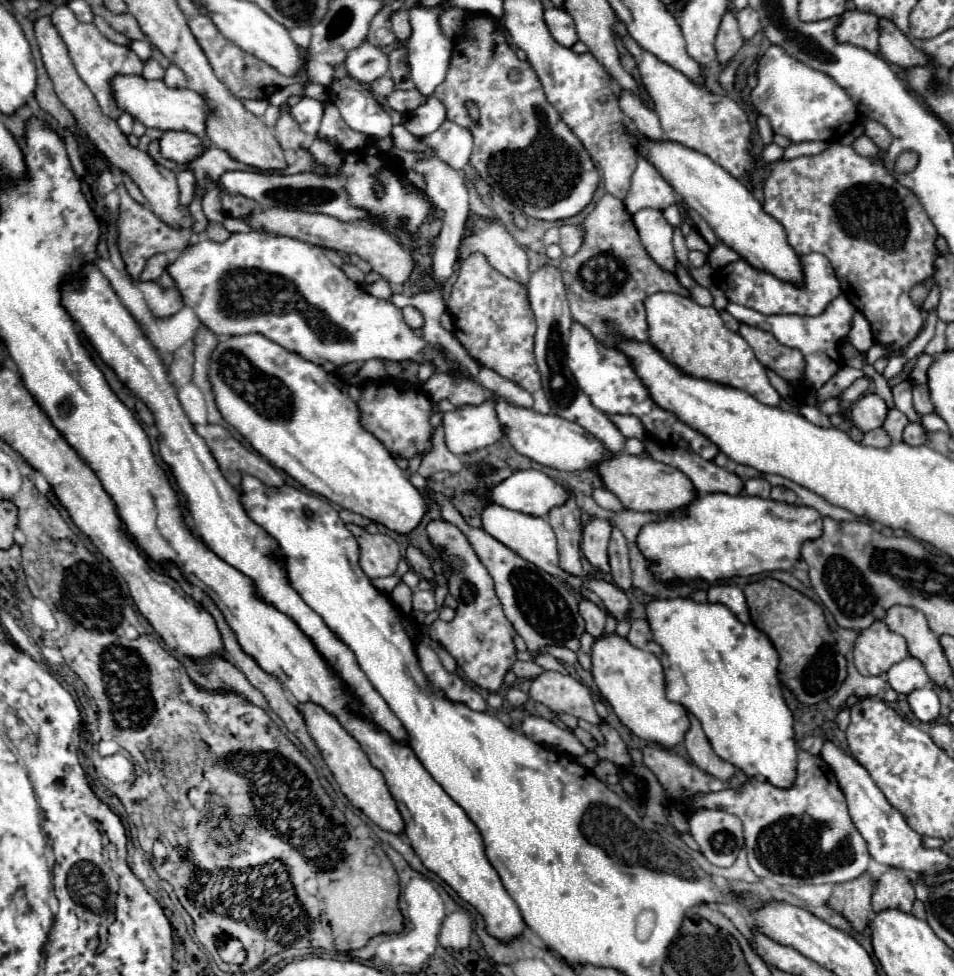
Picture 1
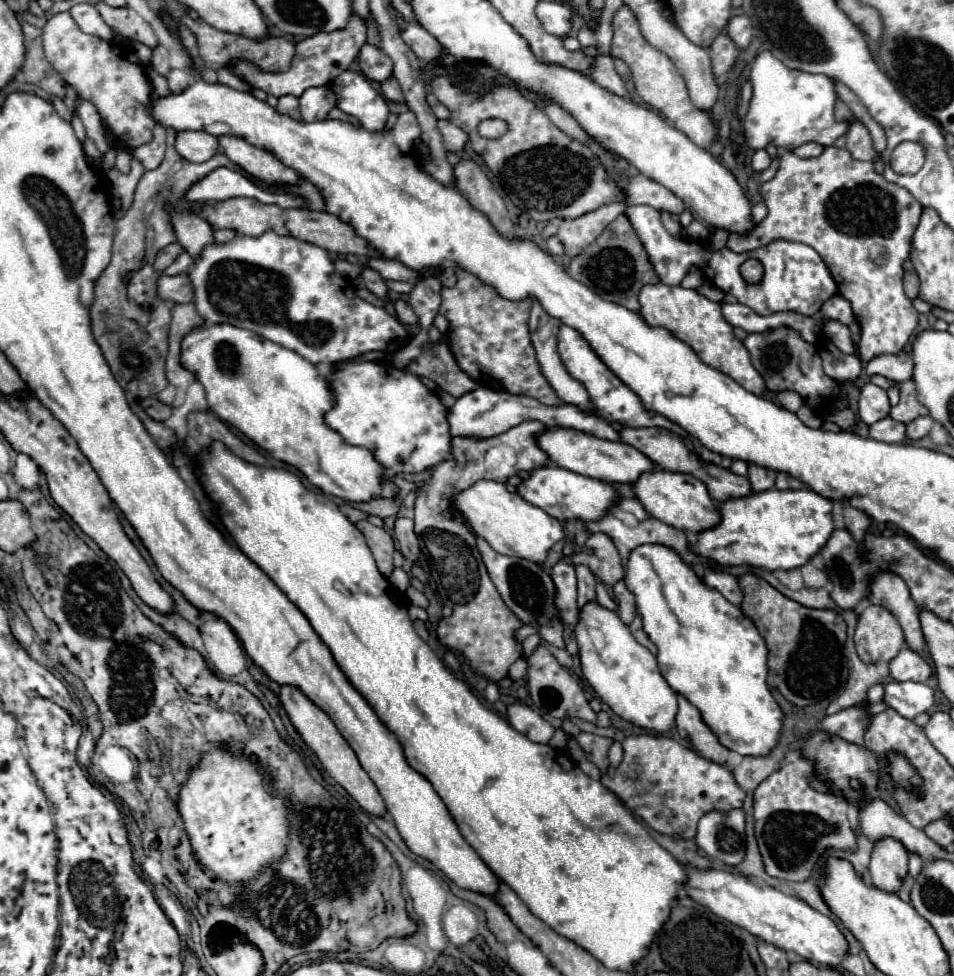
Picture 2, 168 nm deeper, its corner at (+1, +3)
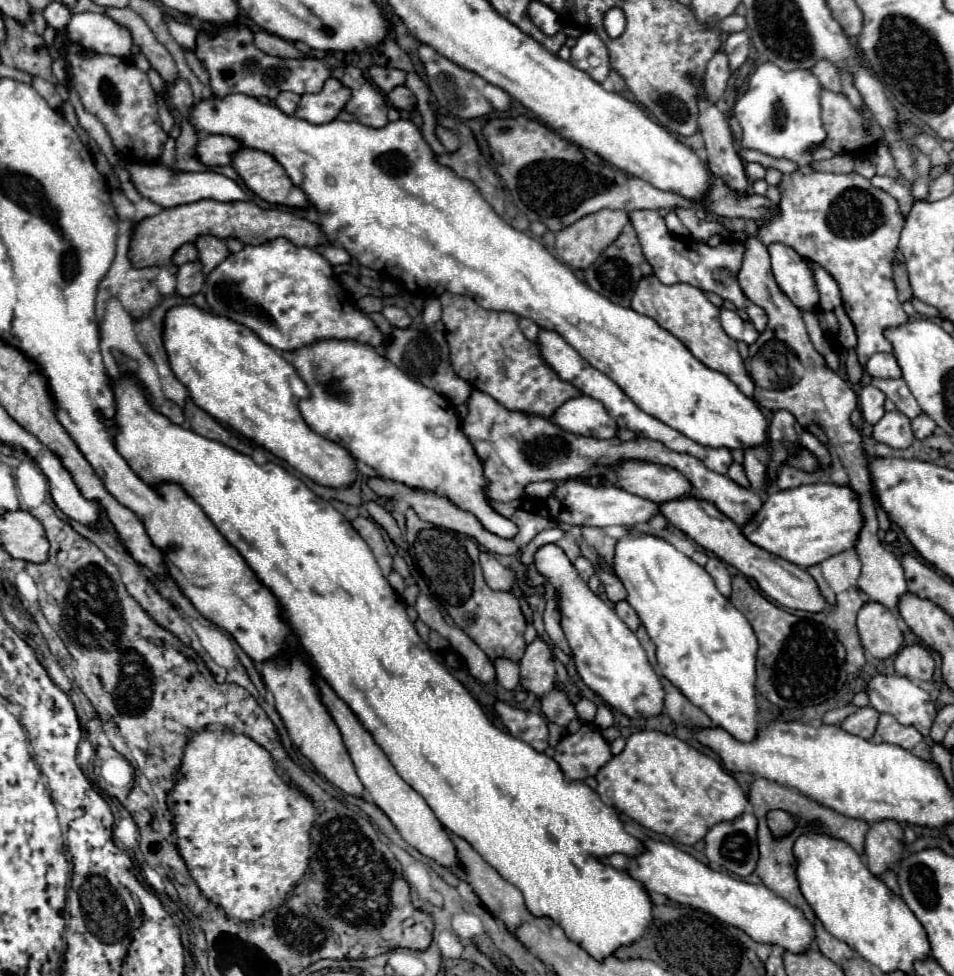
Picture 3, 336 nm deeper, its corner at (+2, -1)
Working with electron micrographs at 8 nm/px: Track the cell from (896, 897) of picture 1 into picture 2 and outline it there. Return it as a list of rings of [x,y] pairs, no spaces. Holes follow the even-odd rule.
[[[882,839],[874,845],[872,861],[870,861],[870,881],[876,889],[886,893],[898,893],[902,887],[902,879],[908,875],[908,851],[894,839]]]

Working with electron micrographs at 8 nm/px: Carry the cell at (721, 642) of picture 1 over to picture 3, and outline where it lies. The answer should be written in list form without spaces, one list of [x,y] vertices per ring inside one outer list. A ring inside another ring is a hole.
[[[625,535],[617,539],[613,569],[627,589],[627,603],[637,611],[643,627],[657,645],[657,665],[661,675],[667,677],[693,705],[699,705],[699,709],[711,717],[713,725],[729,731],[739,741],[753,741],[759,729],[755,701],[757,639],[745,615],[715,589],[711,575],[701,565],[661,537]]]

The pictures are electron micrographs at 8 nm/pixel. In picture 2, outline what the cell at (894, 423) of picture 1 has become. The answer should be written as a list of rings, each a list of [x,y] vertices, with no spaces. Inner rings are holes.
[[[904,381],[900,383],[900,403],[896,407],[890,409],[890,417],[898,423],[910,423],[912,419],[916,417],[922,417],[922,415],[928,415],[928,409],[918,401],[916,397],[916,385],[914,381]]]

